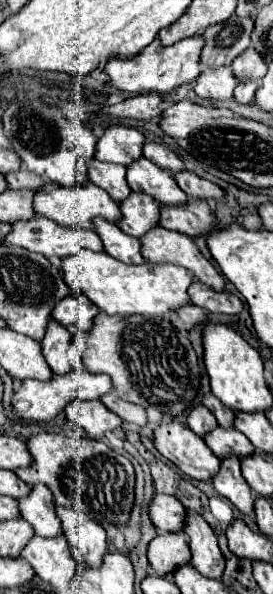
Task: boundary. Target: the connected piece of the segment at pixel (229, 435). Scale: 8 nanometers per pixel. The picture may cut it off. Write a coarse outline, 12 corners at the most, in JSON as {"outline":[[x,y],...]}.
{"outline":[[217,427],[205,443],[219,459],[243,459],[253,443],[237,429]]}

